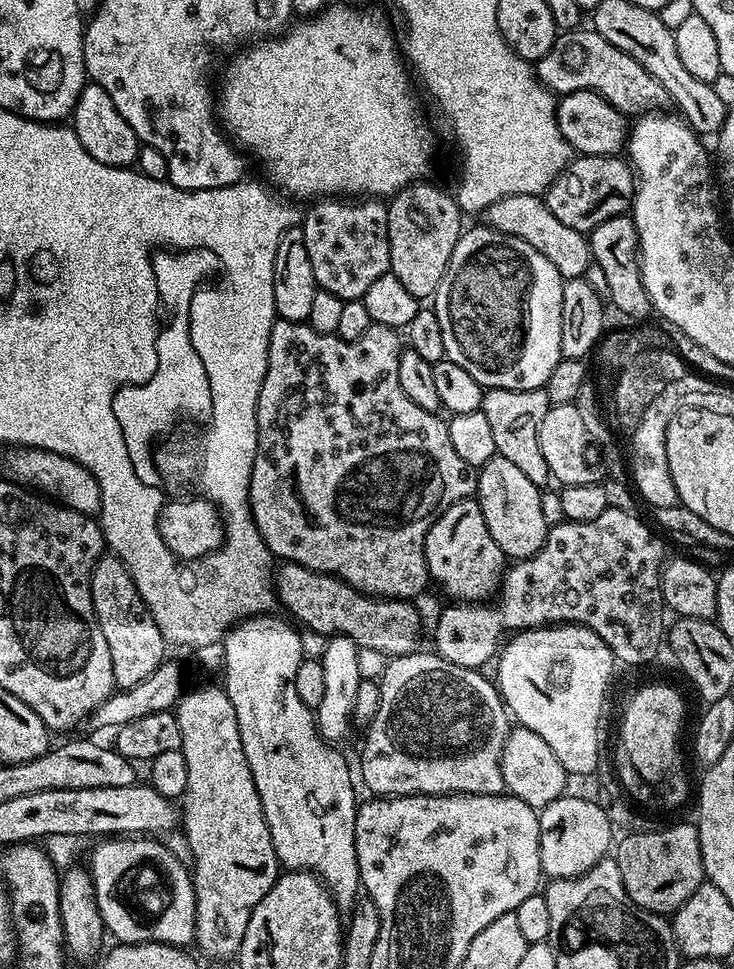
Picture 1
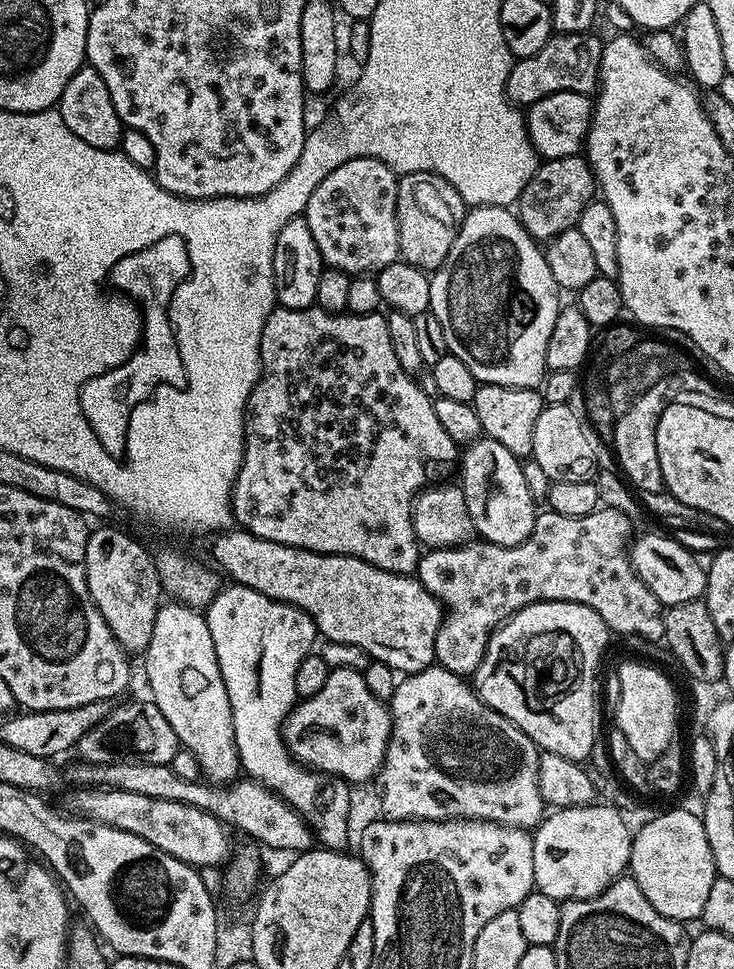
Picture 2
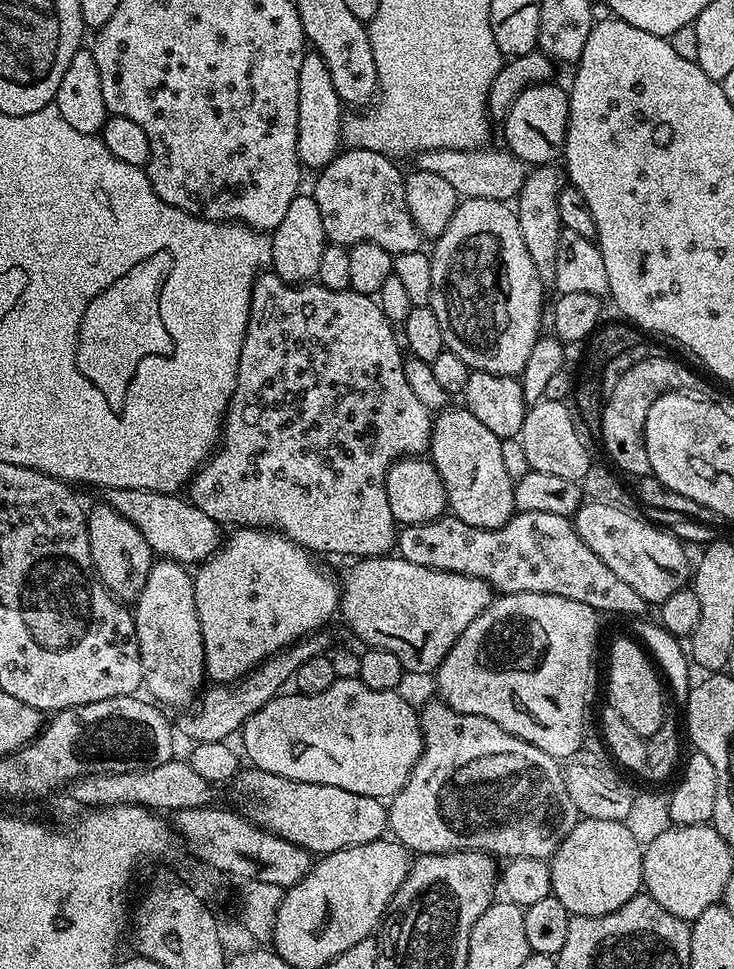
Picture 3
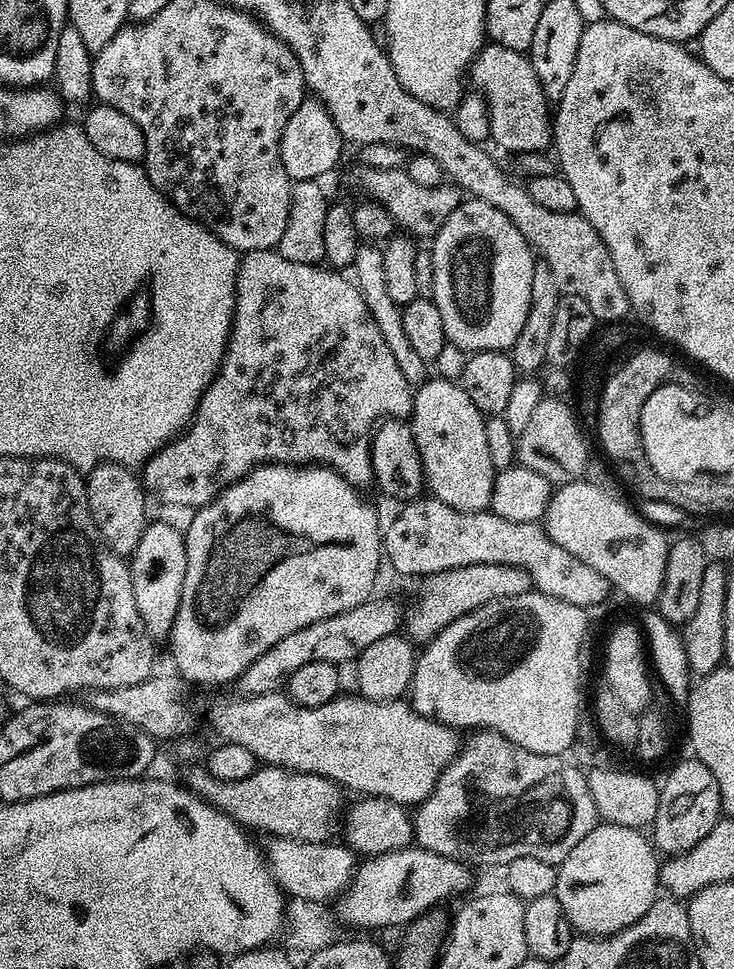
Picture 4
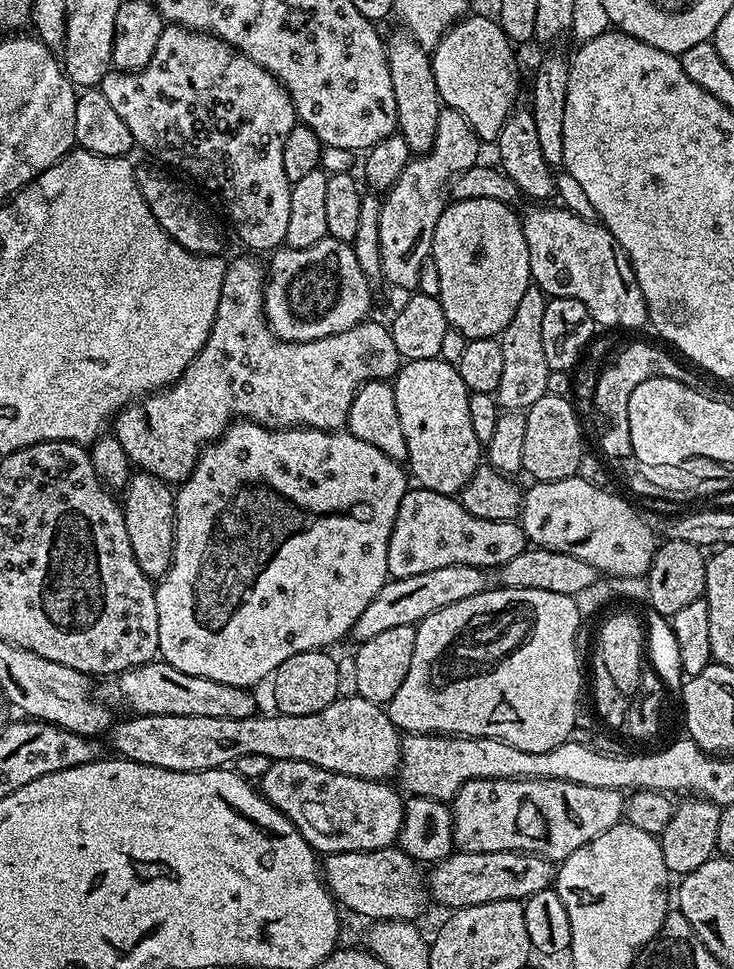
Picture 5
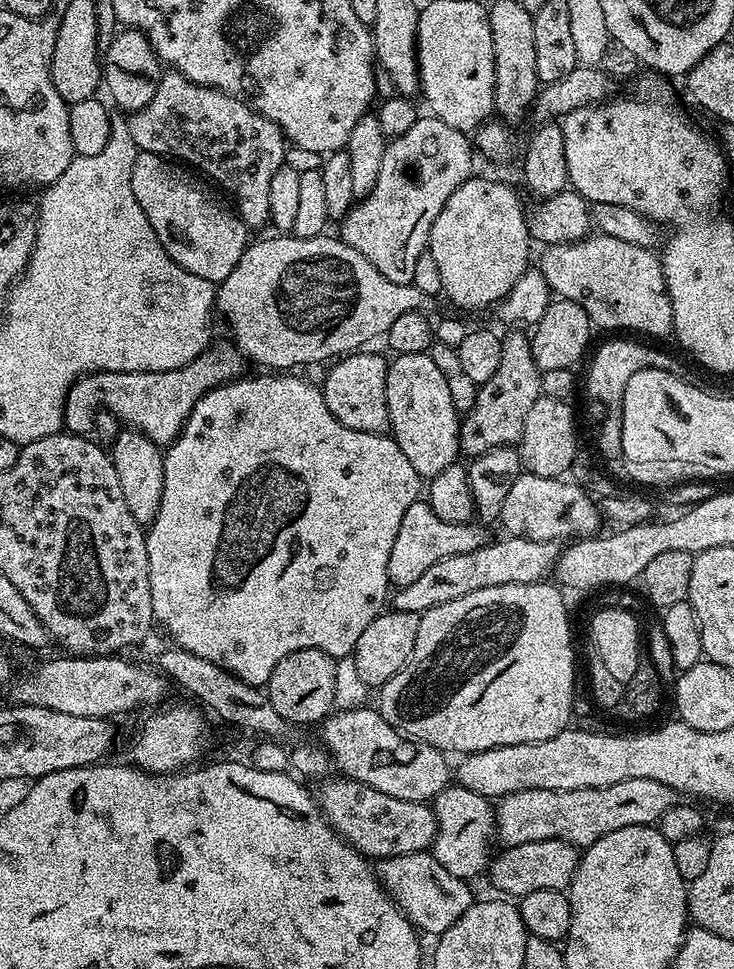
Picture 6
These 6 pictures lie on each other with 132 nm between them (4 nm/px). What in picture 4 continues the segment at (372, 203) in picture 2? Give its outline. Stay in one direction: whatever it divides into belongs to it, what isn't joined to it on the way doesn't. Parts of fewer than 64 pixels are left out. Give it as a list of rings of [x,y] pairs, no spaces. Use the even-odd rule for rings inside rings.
[[[360,164],[352,172],[352,184],[361,192],[361,197],[387,210],[393,225],[401,233],[420,242],[431,241],[437,230],[446,222],[446,218],[450,218],[450,214],[454,214],[454,210],[462,202],[461,189],[455,184],[442,182],[433,188],[418,186],[418,182],[412,181],[404,168],[380,170]]]

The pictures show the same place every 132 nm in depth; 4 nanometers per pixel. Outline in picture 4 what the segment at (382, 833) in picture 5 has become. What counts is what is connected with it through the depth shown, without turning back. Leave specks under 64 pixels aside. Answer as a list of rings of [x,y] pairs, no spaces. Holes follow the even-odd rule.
[[[276,764],[258,766],[254,770],[254,774],[242,778],[239,782],[222,782],[222,778],[214,778],[214,774],[210,774],[207,767],[204,766],[192,768],[188,772],[186,787],[202,797],[206,803],[213,804],[215,808],[222,810],[230,818],[234,818],[234,822],[238,822],[245,830],[257,828],[260,832],[268,832],[269,837],[285,836],[306,842],[331,841],[335,837],[332,835],[335,832],[337,835],[338,829],[341,827],[342,813],[346,808],[345,793],[340,785],[322,778],[318,774],[306,774],[298,770],[280,768]]]

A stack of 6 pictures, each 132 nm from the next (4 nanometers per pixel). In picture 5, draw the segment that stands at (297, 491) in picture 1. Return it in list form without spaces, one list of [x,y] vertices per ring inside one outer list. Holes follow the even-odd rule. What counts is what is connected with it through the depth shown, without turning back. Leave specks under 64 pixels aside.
[[[244,255],[248,256],[240,256],[237,260],[229,259],[227,261],[228,269],[226,270],[226,278],[222,278],[222,294],[218,298],[216,316],[208,329],[206,342],[199,354],[194,358],[194,362],[190,362],[190,366],[186,366],[184,373],[176,379],[176,383],[171,385],[171,387],[161,388],[159,392],[154,392],[141,399],[132,401],[131,404],[126,405],[125,408],[115,413],[114,416],[114,435],[118,438],[118,442],[122,442],[122,450],[126,450],[128,461],[139,471],[154,474],[173,486],[179,486],[188,479],[188,476],[194,470],[194,466],[199,462],[200,455],[204,452],[204,449],[216,440],[219,440],[220,435],[233,422],[246,419],[251,420],[254,424],[262,424],[266,428],[317,428],[323,432],[334,432],[343,429],[347,425],[350,402],[354,402],[354,394],[364,385],[364,381],[391,381],[400,370],[402,361],[398,354],[398,346],[394,346],[394,338],[391,331],[385,325],[383,328],[382,325],[375,324],[375,319],[372,318],[364,320],[361,324],[350,326],[350,330],[342,330],[340,334],[330,334],[326,338],[318,338],[314,342],[286,342],[277,338],[270,330],[268,319],[264,316],[265,265],[263,263],[259,264],[256,261],[259,259],[255,255]]]

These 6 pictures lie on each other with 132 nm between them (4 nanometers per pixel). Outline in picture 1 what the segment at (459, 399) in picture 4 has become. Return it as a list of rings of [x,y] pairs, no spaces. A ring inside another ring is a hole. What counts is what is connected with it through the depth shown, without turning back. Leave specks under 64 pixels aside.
[[[498,454],[478,469],[475,499],[480,501],[482,518],[486,518],[486,530],[490,530],[490,538],[498,542],[505,557],[513,561],[538,554],[546,542],[550,526],[542,514],[541,493],[538,485],[530,482],[530,478],[526,478],[514,462],[506,462],[506,458]]]

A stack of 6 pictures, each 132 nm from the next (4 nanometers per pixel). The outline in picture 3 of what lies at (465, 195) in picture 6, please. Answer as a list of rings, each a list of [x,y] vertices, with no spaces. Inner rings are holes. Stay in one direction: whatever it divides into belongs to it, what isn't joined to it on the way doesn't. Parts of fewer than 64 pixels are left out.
[[[474,197],[472,199],[461,199],[456,206],[456,213],[450,222],[450,226],[446,226],[444,235],[435,237],[436,253],[431,253],[432,262],[432,302],[431,308],[434,314],[438,314],[438,326],[442,326],[442,338],[447,351],[458,354],[458,358],[462,358],[462,362],[466,362],[469,369],[477,372],[489,372],[490,374],[498,374],[499,376],[515,376],[519,377],[526,366],[526,358],[530,358],[530,350],[535,341],[539,340],[542,335],[540,323],[546,320],[546,304],[540,301],[540,288],[542,289],[541,280],[534,274],[532,263],[530,262],[530,254],[524,252],[524,243],[522,242],[522,234],[516,228],[515,215],[510,211],[509,205],[504,202],[493,202],[486,198]]]

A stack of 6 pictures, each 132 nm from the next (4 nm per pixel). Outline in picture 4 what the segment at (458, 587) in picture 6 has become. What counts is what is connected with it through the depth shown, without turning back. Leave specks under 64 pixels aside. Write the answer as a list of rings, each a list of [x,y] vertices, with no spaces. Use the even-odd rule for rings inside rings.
[[[371,598],[364,604],[354,606],[353,609],[346,610],[342,614],[334,614],[330,618],[322,618],[322,622],[310,622],[310,626],[302,626],[302,630],[294,630],[294,634],[286,634],[286,638],[282,638],[274,646],[270,646],[270,650],[266,650],[266,654],[258,654],[258,658],[254,658],[254,662],[240,676],[238,687],[241,688],[245,697],[265,696],[271,692],[279,692],[285,687],[290,678],[290,674],[294,674],[294,670],[298,670],[301,666],[306,666],[306,662],[330,662],[338,665],[347,660],[358,659],[362,654],[362,650],[366,650],[366,646],[370,646],[373,642],[378,642],[378,638],[386,638],[393,635],[397,631],[396,628],[402,624],[402,608],[395,604],[392,600],[377,600]]]

